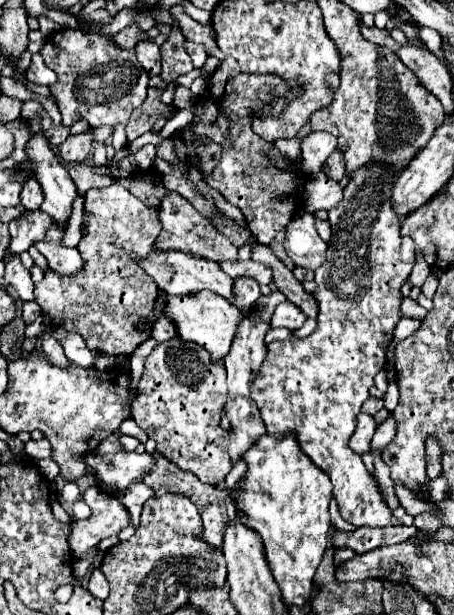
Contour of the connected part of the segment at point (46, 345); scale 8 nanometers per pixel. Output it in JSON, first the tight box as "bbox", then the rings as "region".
{"bbox":[40,333,72,365],"region":[[[42,333],[40,337],[42,337],[42,351],[48,355],[48,361],[50,363],[54,363],[54,365],[60,365],[60,363],[72,365],[72,361],[68,361],[66,355],[64,355],[62,345],[54,337],[50,337],[48,333]]]}

